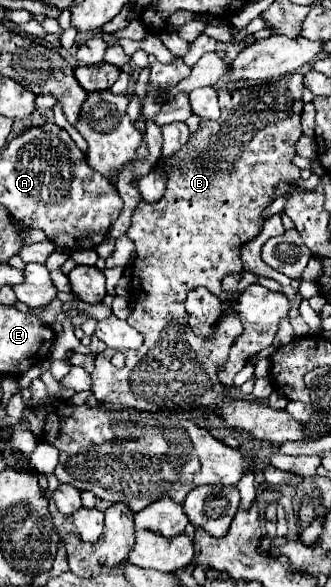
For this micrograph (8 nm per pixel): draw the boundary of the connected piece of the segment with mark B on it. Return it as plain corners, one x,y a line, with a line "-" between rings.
291,72
287,74
287,78
263,82
235,92
219,90
221,118
215,122
203,122
201,128
191,134
189,144
183,146
179,158
175,158
175,166
171,166
171,178
167,178
167,190
163,198
155,204
139,202
133,212
133,224
127,232
127,236
135,242
137,252
131,282
135,282
139,288
139,300
135,302
135,308
130,312
127,322
141,332
143,344
139,350
125,352
123,368
115,368
111,364
111,356
115,354
113,349
107,348
99,356
95,356
91,391
95,392
97,400
107,400
109,406
131,406
141,412
157,412
165,406
171,406
173,410
187,410
189,406
217,406
219,416
229,428
249,432
255,438
275,444
287,440
303,440
305,432
301,422
293,420
285,410
273,410
271,406
227,398
225,388
219,386
219,366
223,366
231,344
243,330
239,318
235,318
235,312
229,310
223,322
215,326
213,340
195,338
195,334
191,334
191,328
187,326
185,314
185,298
187,292
193,288
209,288
209,292
221,292
221,300
229,302
237,292
225,294
225,290
221,288
221,280
227,274
237,272
241,276
239,288
247,288
255,282
257,276
243,270
239,250
245,242
261,232
263,222
259,218
261,212
273,202
277,184
281,180
299,180
299,168
291,164
291,158
295,156
295,142
301,136
301,94
303,76
299,72

